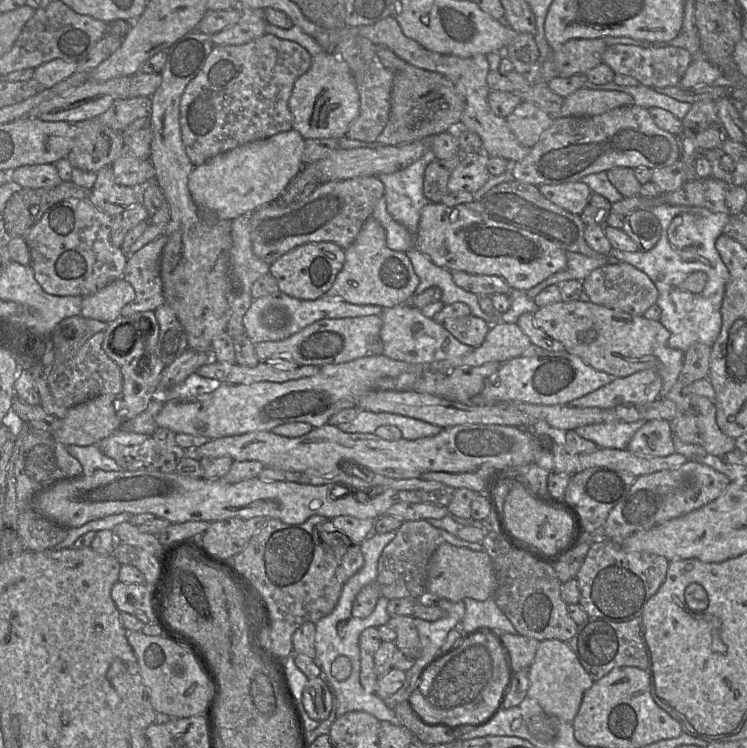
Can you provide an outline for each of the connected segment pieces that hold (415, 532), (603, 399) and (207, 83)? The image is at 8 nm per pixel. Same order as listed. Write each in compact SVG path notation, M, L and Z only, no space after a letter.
M427 520L404 521L392 539L383 549L377 565L377 583L381 595L388 600L400 598L418 599L426 590L427 565L436 548L448 543L473 551L484 551L481 543L471 543L460 539L446 530L436 528Z
M645 369L626 377L616 377L609 384L576 398L567 405L574 407L613 408L621 404L647 404L660 397L662 378Z
M267 33L242 45L214 46L180 100L181 137L192 164L204 164L243 144L291 130L288 101L295 81L308 71L311 61L312 55L298 43Z

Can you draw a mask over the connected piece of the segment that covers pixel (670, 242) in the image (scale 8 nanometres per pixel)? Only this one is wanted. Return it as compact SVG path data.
M662 204L650 210L661 225L661 237L657 244L648 251L621 251L611 249L610 256L622 262L628 262L647 274L658 289L659 295L656 304L661 309L659 322L670 332L668 345L683 352L700 342L712 346L718 338L722 327L721 305L725 293L725 286L729 280L729 271L715 247L717 238L724 233L731 215L714 213L703 207L671 206Z

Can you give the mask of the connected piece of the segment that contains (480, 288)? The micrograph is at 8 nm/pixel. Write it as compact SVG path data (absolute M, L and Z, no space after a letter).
M451 271L454 283L479 296L492 296L494 294L509 294L511 287L499 276L469 274L463 271Z

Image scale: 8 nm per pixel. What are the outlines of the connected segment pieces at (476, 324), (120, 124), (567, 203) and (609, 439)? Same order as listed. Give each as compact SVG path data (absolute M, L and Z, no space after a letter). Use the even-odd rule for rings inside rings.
M472 314L446 319L442 325L461 343L473 348L482 345L491 326L488 322Z
M150 97L114 99L109 109L96 118L103 125L122 132L137 119L148 118L151 113Z
M569 182L564 184L538 186L540 193L552 203L580 215L592 195L592 190L583 182Z
M649 420L590 424L580 426L575 431L579 436L594 442L599 448L626 449L633 435L646 421Z

